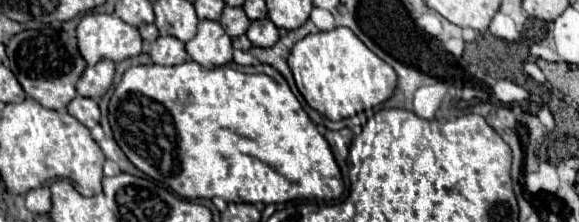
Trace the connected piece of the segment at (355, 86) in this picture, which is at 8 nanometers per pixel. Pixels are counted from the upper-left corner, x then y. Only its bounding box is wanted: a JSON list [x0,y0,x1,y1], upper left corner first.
[289,27,397,121]

